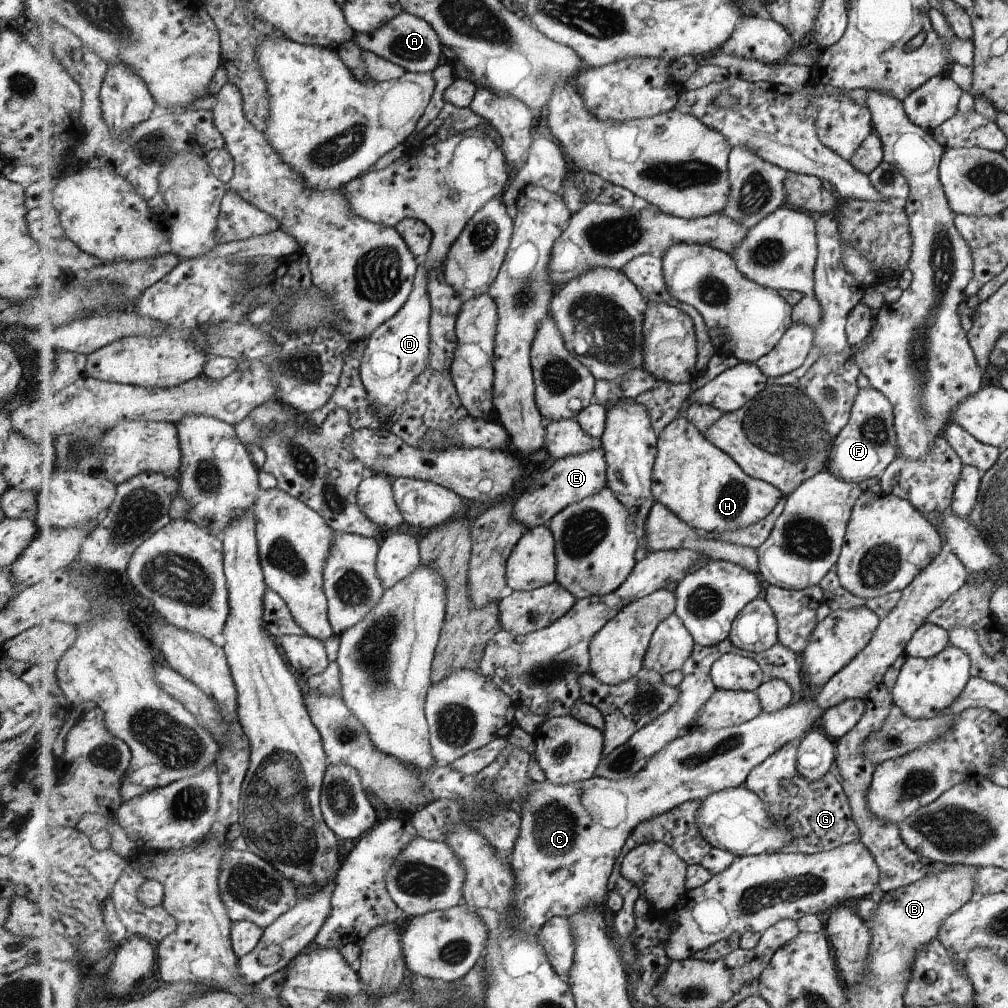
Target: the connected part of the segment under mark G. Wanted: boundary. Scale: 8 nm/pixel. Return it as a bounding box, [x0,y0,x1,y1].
[743,731,862,855]

